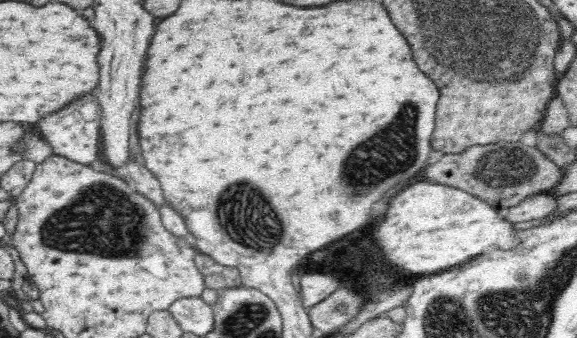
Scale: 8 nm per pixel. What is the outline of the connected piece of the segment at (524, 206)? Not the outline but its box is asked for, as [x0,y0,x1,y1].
[504,192,559,223]

